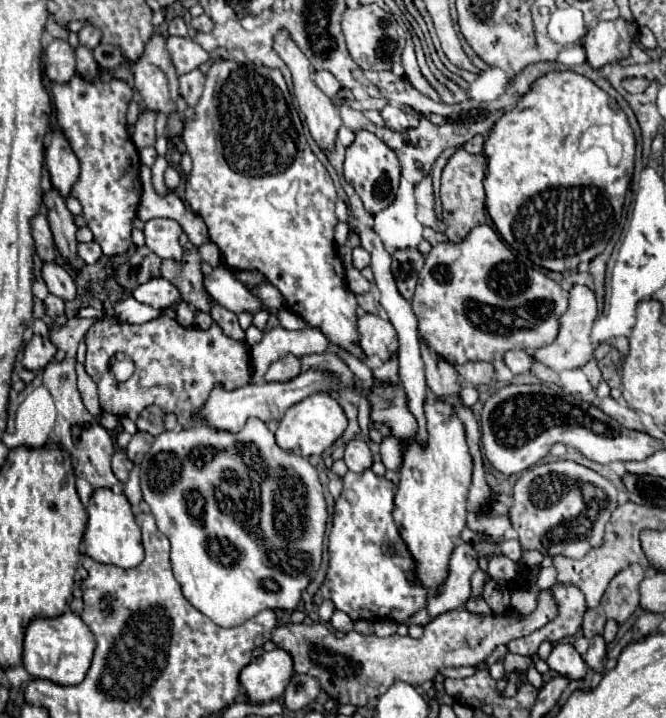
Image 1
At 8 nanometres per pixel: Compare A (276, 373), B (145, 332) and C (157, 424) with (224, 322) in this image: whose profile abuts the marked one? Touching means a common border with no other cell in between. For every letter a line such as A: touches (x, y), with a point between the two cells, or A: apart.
A: apart
B: touches (226, 333)
C: apart

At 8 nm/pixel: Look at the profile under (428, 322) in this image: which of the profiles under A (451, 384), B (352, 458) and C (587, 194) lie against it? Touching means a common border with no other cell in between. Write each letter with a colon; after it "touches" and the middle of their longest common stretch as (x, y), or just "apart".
A: touches (436, 353)
B: apart
C: touches (507, 244)

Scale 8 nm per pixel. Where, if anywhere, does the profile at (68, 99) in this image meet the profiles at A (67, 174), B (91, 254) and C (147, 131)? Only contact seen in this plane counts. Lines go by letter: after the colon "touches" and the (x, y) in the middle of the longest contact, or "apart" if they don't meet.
A: touches (74, 154)
B: touches (99, 245)
C: touches (133, 143)

